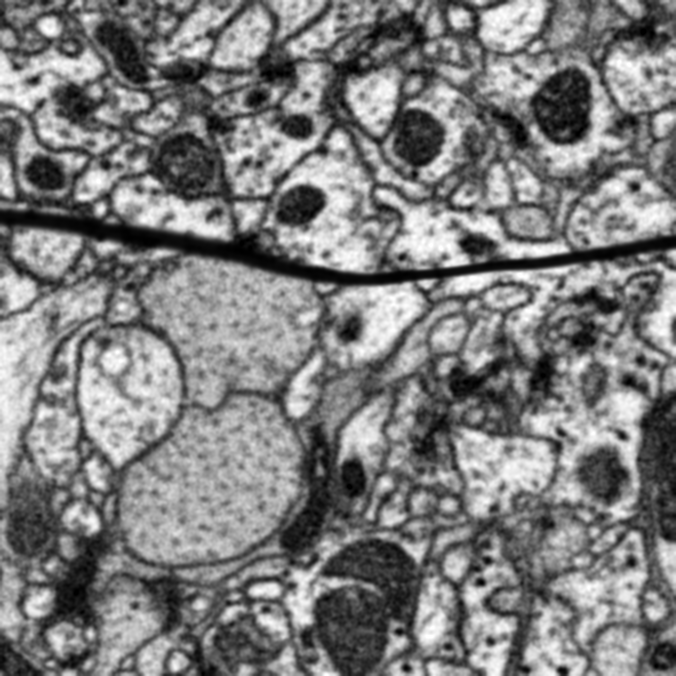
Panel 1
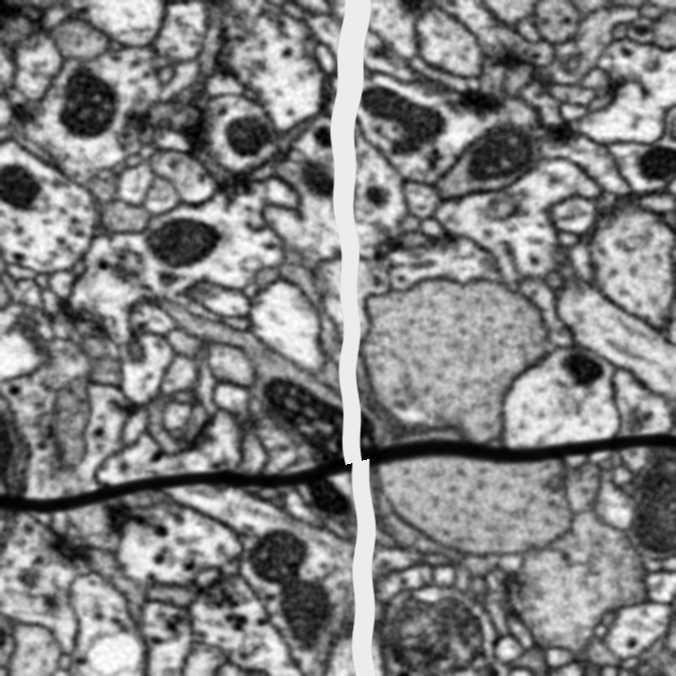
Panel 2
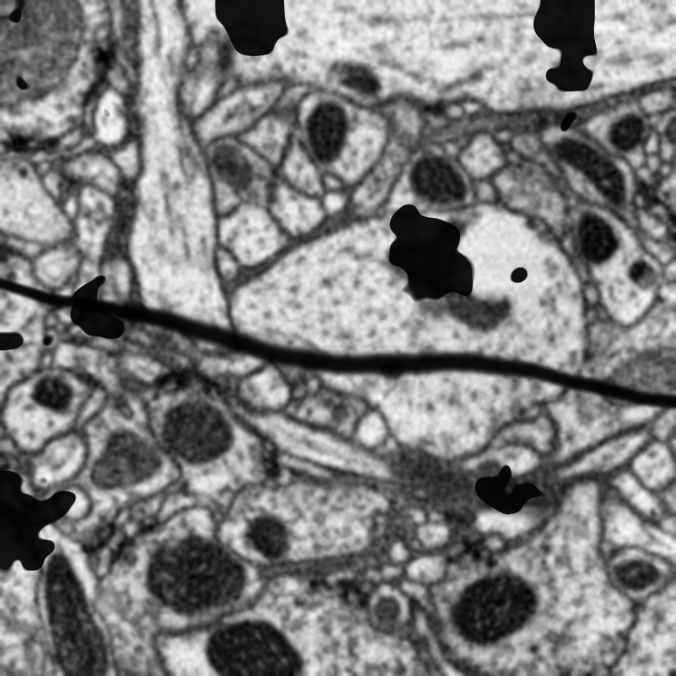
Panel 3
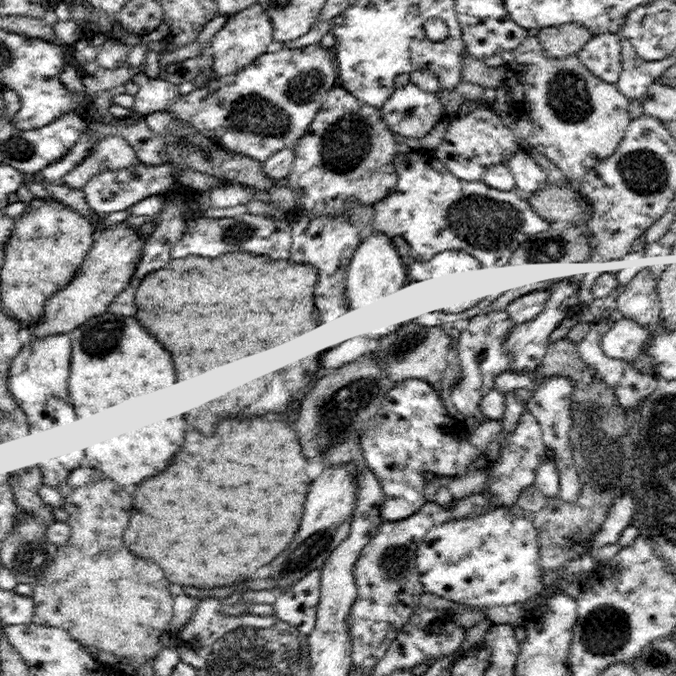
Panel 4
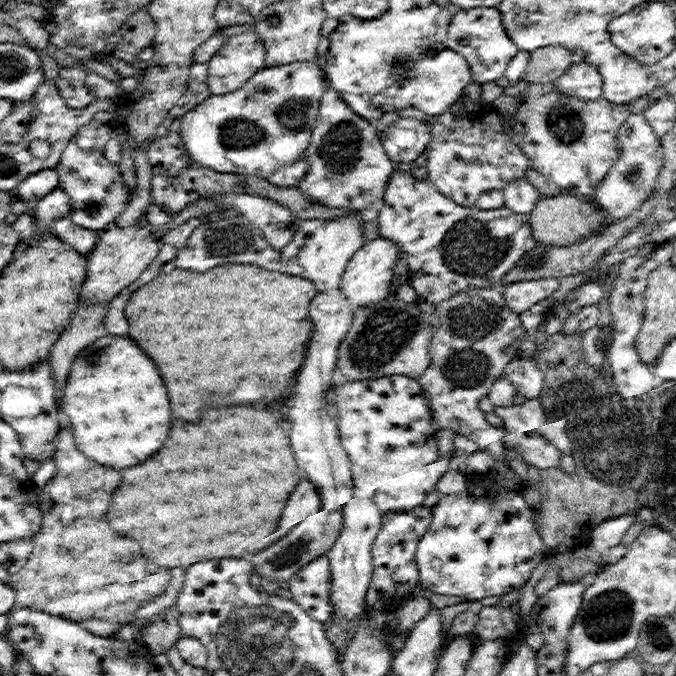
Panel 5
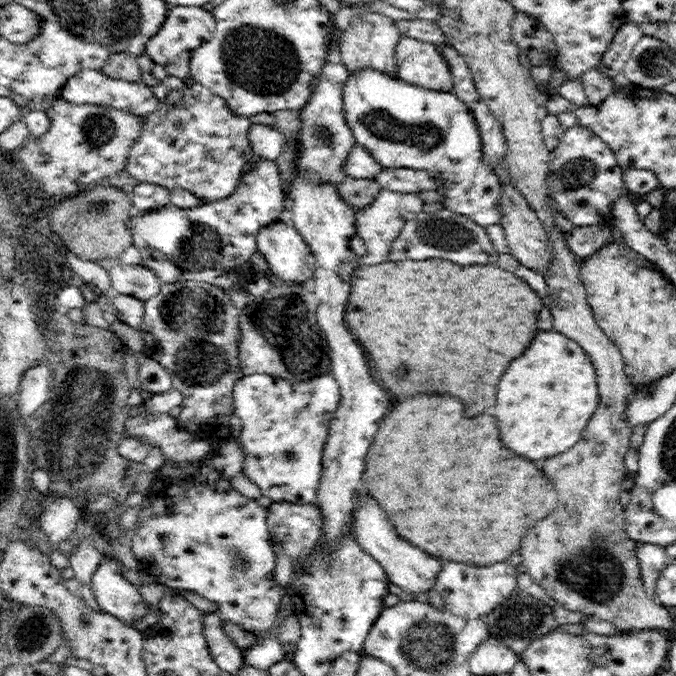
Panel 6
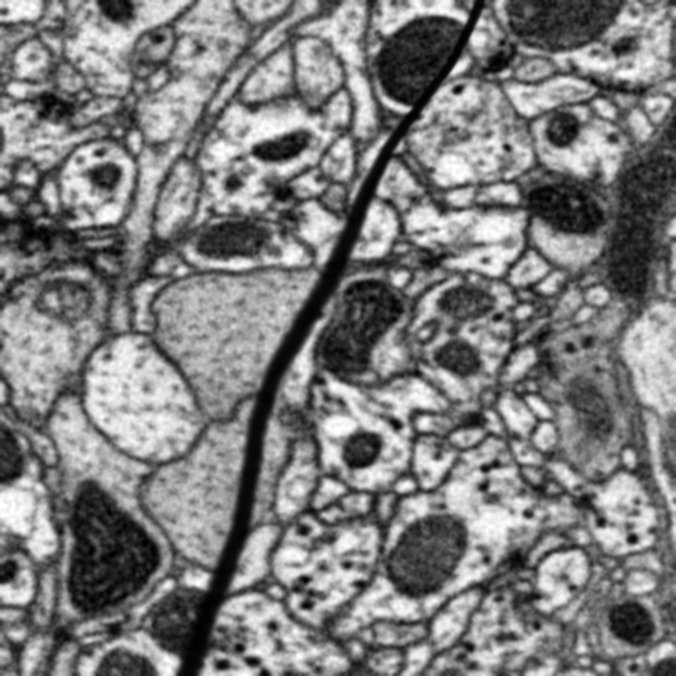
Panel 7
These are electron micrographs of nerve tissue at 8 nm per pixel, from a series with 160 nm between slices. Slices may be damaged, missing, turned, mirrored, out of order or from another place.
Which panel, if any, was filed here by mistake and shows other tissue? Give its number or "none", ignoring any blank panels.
3

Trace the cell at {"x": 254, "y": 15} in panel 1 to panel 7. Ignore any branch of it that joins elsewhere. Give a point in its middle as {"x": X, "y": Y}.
{"x": 274, "y": 78}

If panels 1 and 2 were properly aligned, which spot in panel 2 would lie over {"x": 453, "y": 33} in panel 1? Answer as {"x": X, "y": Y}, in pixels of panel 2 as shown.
{"x": 205, "y": 30}

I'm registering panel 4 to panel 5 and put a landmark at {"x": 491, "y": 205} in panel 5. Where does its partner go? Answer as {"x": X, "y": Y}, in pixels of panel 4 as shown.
{"x": 498, "y": 186}

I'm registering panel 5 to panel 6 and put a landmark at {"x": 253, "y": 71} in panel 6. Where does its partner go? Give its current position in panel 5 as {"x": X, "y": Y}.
{"x": 411, "y": 75}

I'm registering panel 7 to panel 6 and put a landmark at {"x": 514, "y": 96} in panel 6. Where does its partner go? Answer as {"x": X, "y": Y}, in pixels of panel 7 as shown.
{"x": 173, "y": 101}

